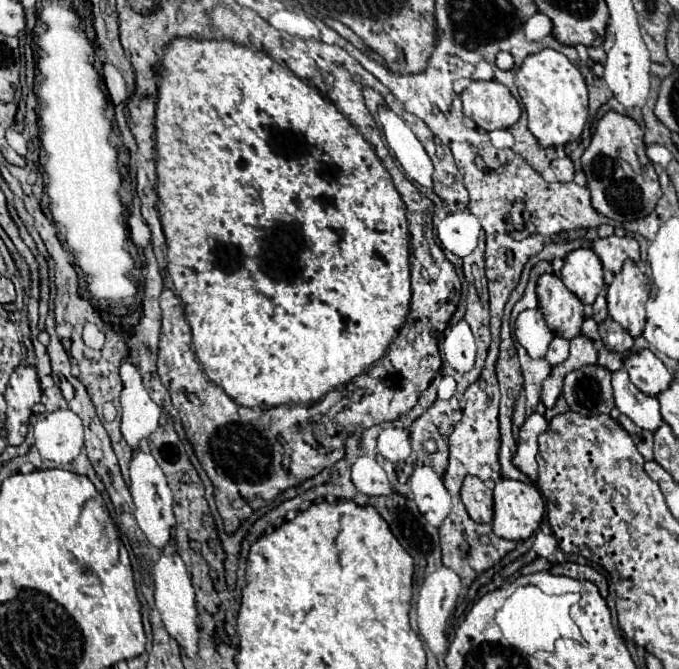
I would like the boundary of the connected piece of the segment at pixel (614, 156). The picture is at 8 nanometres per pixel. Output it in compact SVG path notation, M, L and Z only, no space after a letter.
M609 111L599 119L591 145L581 157L593 209L617 223L647 217L663 195L653 163L645 155L643 137L643 129L631 117Z

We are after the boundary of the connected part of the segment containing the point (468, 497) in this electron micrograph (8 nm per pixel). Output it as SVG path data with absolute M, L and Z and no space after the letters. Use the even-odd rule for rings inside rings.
M467 475L461 487L461 501L467 513L477 523L491 523L493 519L493 491L477 477Z

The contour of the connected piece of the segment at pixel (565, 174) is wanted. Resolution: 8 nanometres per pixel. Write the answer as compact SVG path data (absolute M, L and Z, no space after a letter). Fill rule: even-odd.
M563 157L563 159L555 159L551 163L551 169L557 177L557 181L561 183L567 183L567 181L573 181L573 163L569 157Z

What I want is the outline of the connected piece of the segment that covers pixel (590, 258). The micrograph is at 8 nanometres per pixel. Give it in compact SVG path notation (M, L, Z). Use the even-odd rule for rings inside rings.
M591 249L571 251L565 257L561 281L583 305L591 305L603 289L603 267L599 265L599 257L595 257Z

